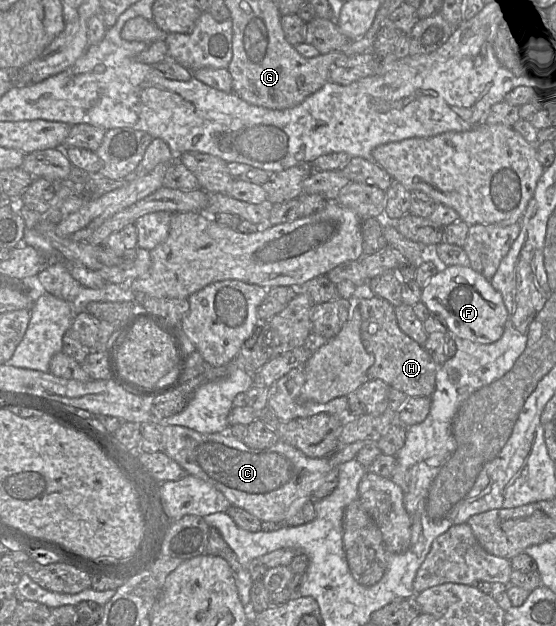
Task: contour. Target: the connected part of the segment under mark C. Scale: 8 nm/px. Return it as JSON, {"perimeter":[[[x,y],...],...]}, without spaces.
{"perimeter":[[[183,426],[162,428],[163,452],[188,474],[219,490],[230,505],[246,510],[262,522],[293,517],[312,498],[316,485],[338,465],[355,459],[366,442],[340,447],[326,457],[308,457],[290,444],[278,440],[266,448],[250,448],[228,432],[203,434]]]}

